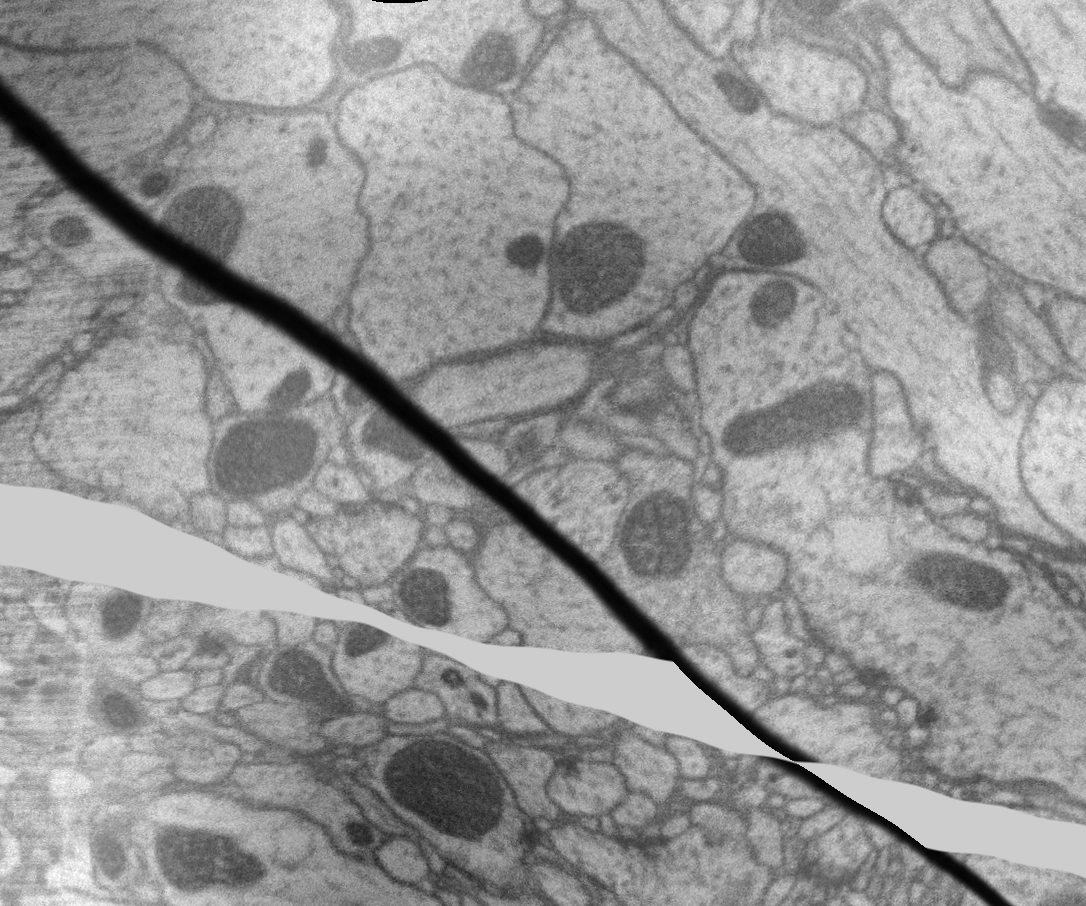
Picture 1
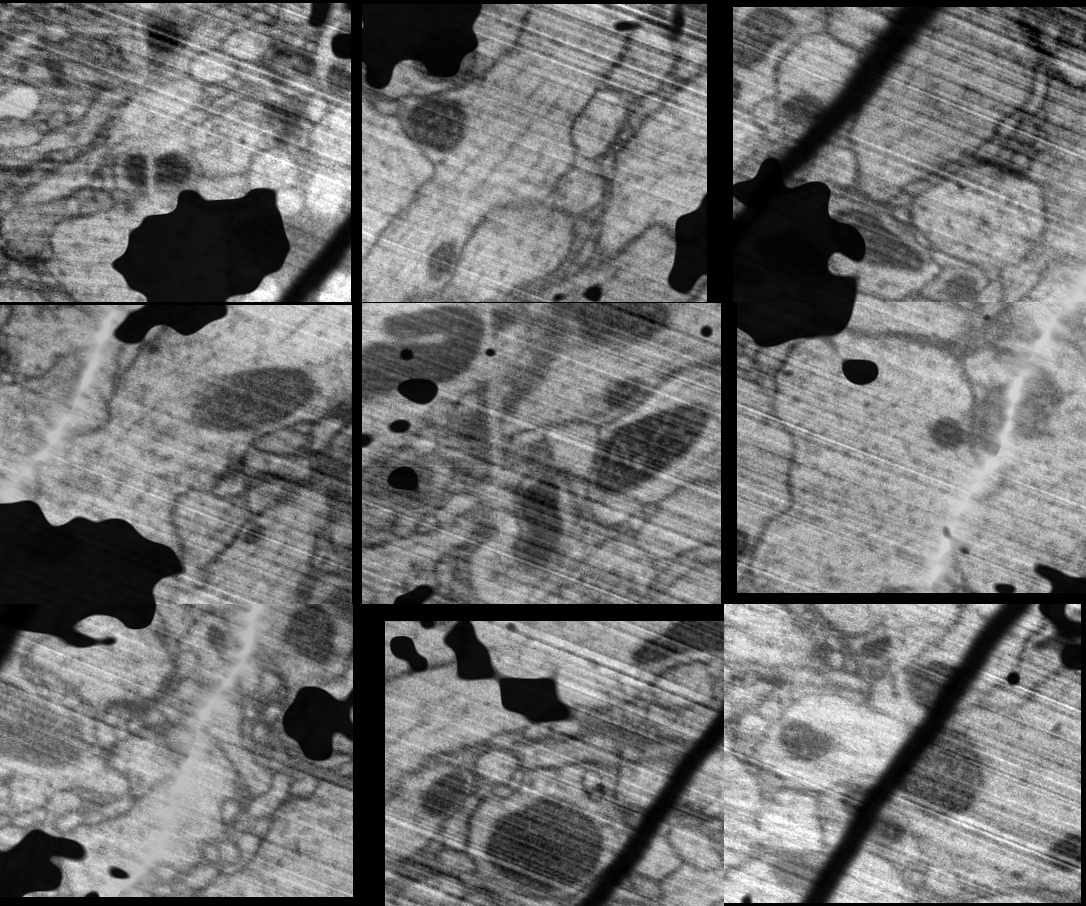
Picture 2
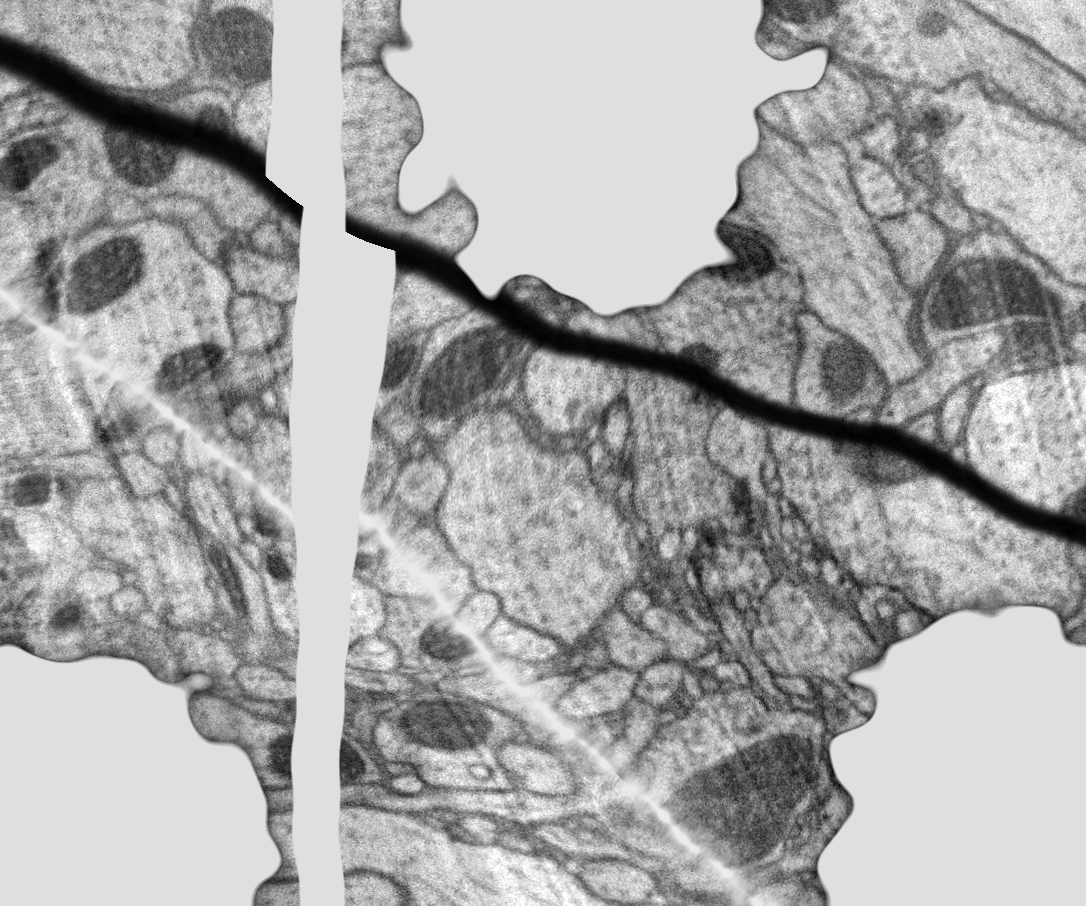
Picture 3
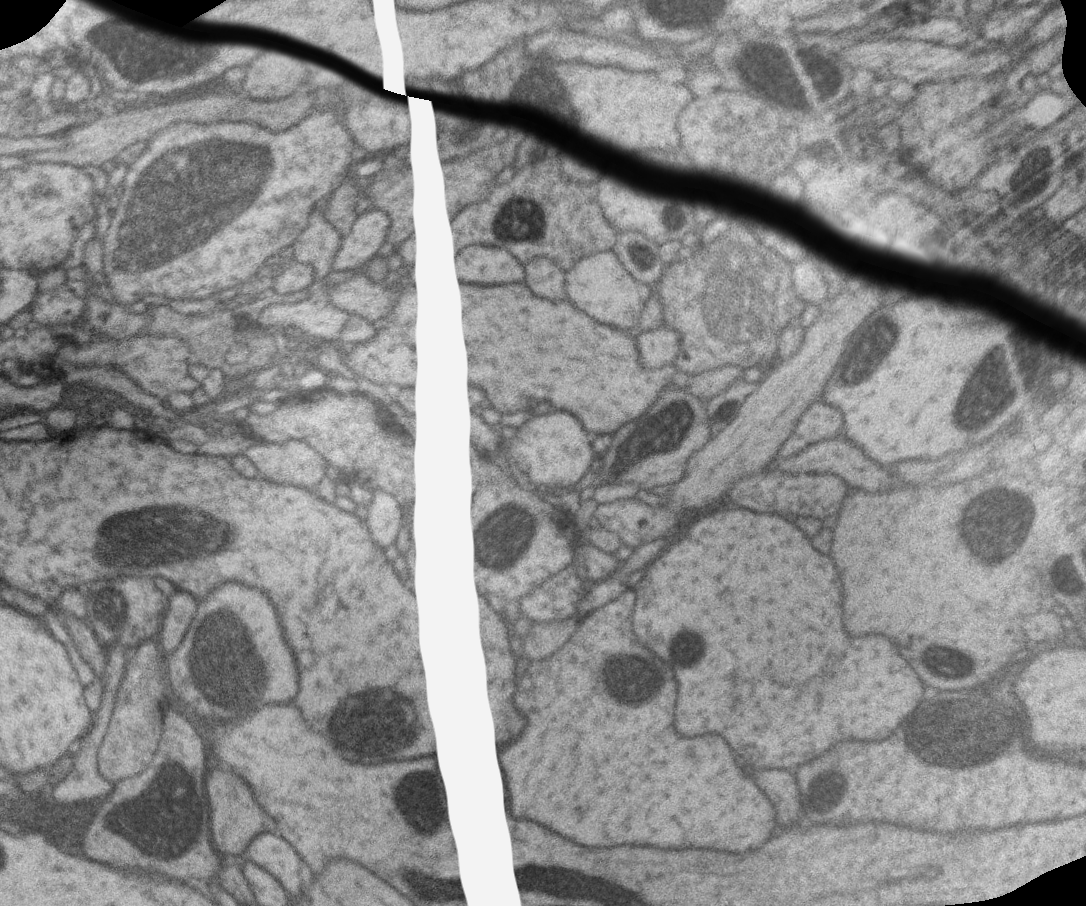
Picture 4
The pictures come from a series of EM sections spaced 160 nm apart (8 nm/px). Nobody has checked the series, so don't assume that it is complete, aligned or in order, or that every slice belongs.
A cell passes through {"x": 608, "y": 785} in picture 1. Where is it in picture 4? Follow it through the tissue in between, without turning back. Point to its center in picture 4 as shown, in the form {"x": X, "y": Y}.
{"x": 359, "y": 246}

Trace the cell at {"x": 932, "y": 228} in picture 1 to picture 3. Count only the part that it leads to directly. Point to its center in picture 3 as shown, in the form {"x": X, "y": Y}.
{"x": 878, "y": 193}

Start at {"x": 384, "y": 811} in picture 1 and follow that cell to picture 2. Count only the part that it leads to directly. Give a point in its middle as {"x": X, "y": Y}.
{"x": 454, "y": 834}

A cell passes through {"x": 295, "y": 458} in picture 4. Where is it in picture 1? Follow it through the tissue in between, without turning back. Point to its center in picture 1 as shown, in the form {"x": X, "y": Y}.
{"x": 750, "y": 569}

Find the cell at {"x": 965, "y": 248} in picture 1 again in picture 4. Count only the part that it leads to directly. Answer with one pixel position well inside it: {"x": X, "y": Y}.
{"x": 235, "y": 815}

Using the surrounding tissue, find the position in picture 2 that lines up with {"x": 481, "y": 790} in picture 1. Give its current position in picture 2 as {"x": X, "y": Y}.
{"x": 585, "y": 850}

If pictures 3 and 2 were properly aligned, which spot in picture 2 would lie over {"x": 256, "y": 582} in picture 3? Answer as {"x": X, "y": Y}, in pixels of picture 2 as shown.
{"x": 760, "y": 93}

